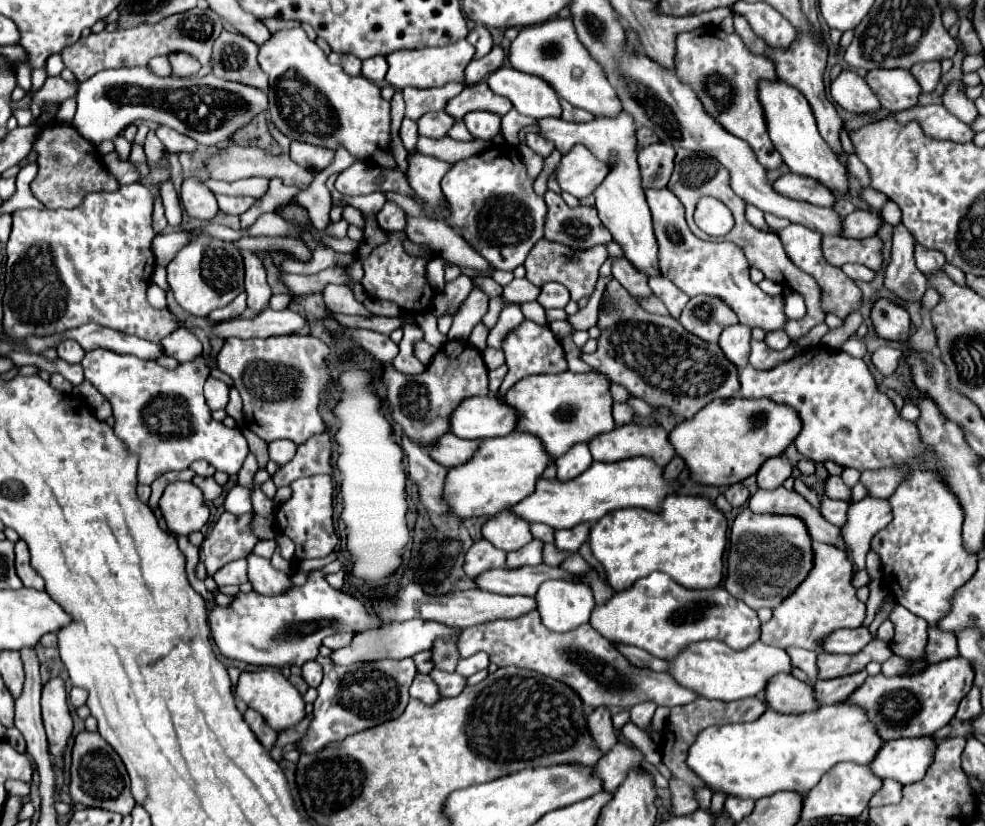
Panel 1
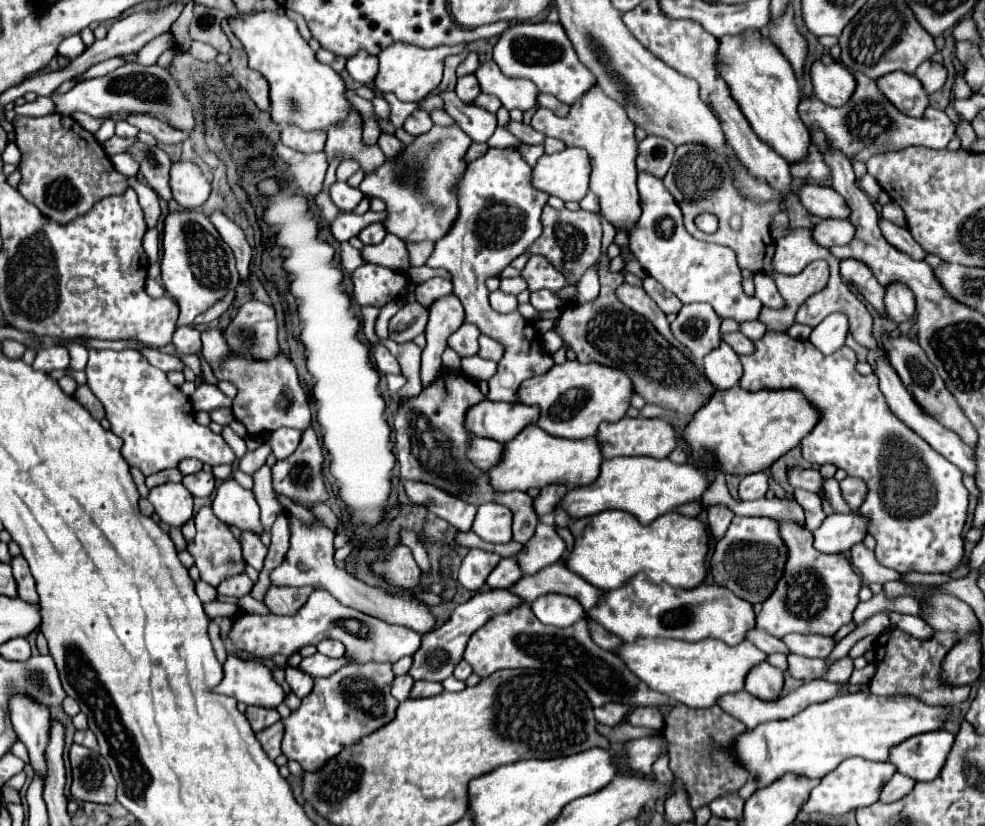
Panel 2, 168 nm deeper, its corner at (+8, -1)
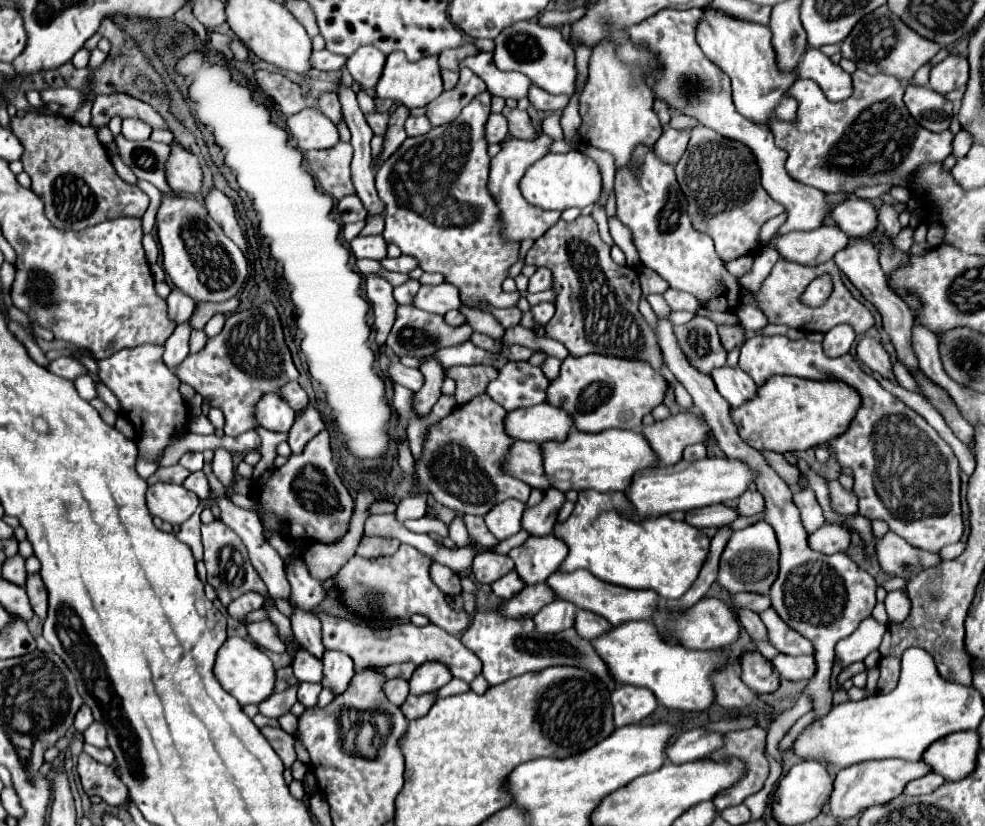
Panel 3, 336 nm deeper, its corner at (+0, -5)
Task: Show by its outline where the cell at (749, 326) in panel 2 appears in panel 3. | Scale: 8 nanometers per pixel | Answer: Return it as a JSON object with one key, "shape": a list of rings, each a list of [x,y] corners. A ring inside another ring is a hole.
{"shape":[[[745,302],[735,308],[735,314],[739,316],[739,324],[741,324],[745,330],[757,332],[757,330],[763,330],[763,328],[769,324],[769,322],[767,322],[767,316],[765,316],[761,310],[757,310],[755,306],[745,304]]]}

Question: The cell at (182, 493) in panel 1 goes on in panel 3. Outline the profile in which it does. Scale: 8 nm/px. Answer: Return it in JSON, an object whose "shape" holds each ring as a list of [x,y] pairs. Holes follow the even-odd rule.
{"shape":[[[153,484],[147,488],[147,508],[169,524],[183,524],[197,510],[199,498],[177,484]]]}

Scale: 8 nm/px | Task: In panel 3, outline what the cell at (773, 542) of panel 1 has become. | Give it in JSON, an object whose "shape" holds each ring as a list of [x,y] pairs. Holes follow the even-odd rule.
{"shape":[[[755,522],[743,530],[735,530],[727,542],[727,550],[721,554],[721,566],[717,582],[731,594],[759,592],[767,594],[779,574],[779,544],[775,530],[765,522]]]}

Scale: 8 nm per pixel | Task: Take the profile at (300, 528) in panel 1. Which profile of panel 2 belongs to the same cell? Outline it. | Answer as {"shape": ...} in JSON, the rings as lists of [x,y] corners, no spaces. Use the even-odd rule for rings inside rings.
{"shape":[[[289,516],[289,528],[291,528],[289,552],[285,554],[285,560],[271,572],[271,582],[275,586],[293,586],[293,588],[319,586],[319,588],[327,590],[343,606],[351,606],[363,614],[371,614],[375,618],[387,620],[389,624],[403,624],[403,626],[407,626],[415,632],[423,632],[423,634],[427,634],[433,628],[435,618],[433,618],[431,610],[425,604],[417,602],[411,592],[389,594],[381,588],[371,588],[371,586],[359,582],[347,570],[339,570],[333,562],[335,534],[329,528],[325,528],[319,520],[313,526],[305,526],[301,520]]]}

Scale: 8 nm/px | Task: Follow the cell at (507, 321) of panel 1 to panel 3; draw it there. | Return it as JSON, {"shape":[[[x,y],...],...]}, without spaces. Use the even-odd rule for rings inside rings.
{"shape":[[[481,92],[471,100],[467,108],[455,118],[451,126],[433,128],[425,136],[407,138],[379,168],[375,176],[375,188],[385,202],[385,230],[387,244],[397,244],[403,254],[415,256],[425,272],[441,272],[447,282],[455,284],[465,304],[487,300],[495,308],[511,308],[519,302],[519,292],[507,294],[501,290],[501,282],[507,278],[507,270],[517,262],[519,244],[505,244],[501,236],[499,208],[487,192],[489,156],[483,128],[491,112],[491,94]]]}

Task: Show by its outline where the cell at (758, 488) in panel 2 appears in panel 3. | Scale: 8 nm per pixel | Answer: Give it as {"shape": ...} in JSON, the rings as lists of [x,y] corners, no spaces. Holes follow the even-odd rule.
{"shape":[[[757,490],[753,492],[745,492],[741,498],[739,498],[739,504],[737,504],[737,510],[741,516],[751,516],[751,514],[757,514],[763,510],[763,496],[759,496]]]}

